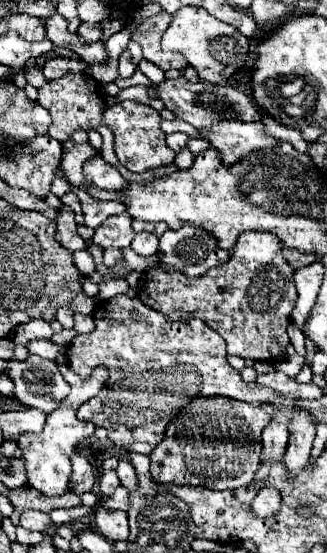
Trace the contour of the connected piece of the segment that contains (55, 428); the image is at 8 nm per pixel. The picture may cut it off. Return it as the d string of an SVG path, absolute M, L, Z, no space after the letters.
M58 363L58 368L71 387L69 397L63 399L59 409L55 409L53 413L47 415L45 429L41 433L23 433L19 437L21 459L25 461L29 487L33 487L39 493L49 495L49 497L67 493L69 477L71 477L71 461L69 461L69 457L73 455L75 445L79 445L81 439L91 437L95 433L95 425L93 423L85 423L85 421L79 421L75 417L77 409L81 406L81 403L85 403L85 401L97 396L99 391L105 387L107 379L109 379L109 371L103 365L97 365L89 379L81 379L67 364Z

